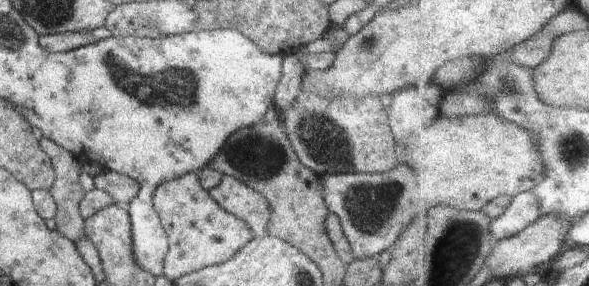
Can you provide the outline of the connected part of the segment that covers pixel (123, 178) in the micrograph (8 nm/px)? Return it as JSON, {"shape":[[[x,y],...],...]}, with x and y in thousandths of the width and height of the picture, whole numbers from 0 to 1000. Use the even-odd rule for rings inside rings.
{"shape":[[[190,594],[158,619],[161,654],[190,685],[194,717],[212,720],[236,671],[236,640],[219,612]]]}

